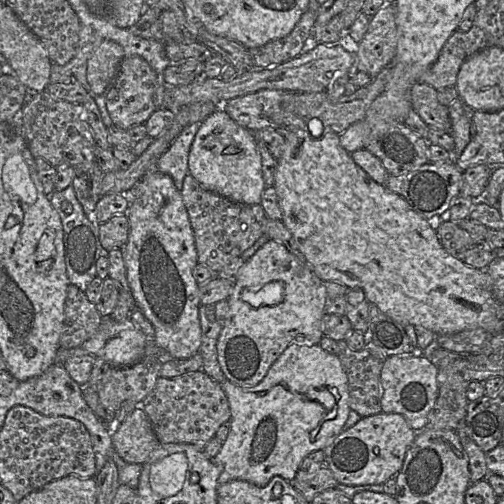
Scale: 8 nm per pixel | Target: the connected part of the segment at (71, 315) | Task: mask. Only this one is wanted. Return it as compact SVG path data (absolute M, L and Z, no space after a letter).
M69 284L65 302L65 323L60 337L61 349L81 347L99 329L102 316L84 292Z

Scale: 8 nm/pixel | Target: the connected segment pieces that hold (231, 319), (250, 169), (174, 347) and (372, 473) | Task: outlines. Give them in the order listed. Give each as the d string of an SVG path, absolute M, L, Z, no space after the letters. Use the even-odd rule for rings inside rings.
M272 239L245 261L227 299L228 312L217 342L218 361L226 380L241 387L256 386L290 344L319 344L324 336L322 320L328 304L322 282L308 263L301 262L283 244ZM274 281L284 283L284 298L279 304L255 308L241 299L243 291L256 292Z
M217 107L202 123L190 148L189 173L205 189L233 202L260 204L266 185L262 161L254 133L237 124L221 107Z
M157 170L146 173L127 195L130 198L126 213L129 219L129 234L122 252L135 307L153 325L154 344L157 347L169 358L188 359L198 353L201 347L201 302L199 284L193 275L198 264L195 237L181 192L176 188L171 176Z
M384 413L362 417L355 425L342 431L324 449L325 462L340 484L347 486L383 484L401 470L406 453L416 432L406 418L398 413Z

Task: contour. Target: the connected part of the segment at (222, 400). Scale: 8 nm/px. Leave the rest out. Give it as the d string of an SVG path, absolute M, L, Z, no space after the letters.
M202 370L174 378L158 377L154 388L139 407L147 414L160 444L184 443L201 449L215 436L218 428L231 418L228 398L221 385Z

